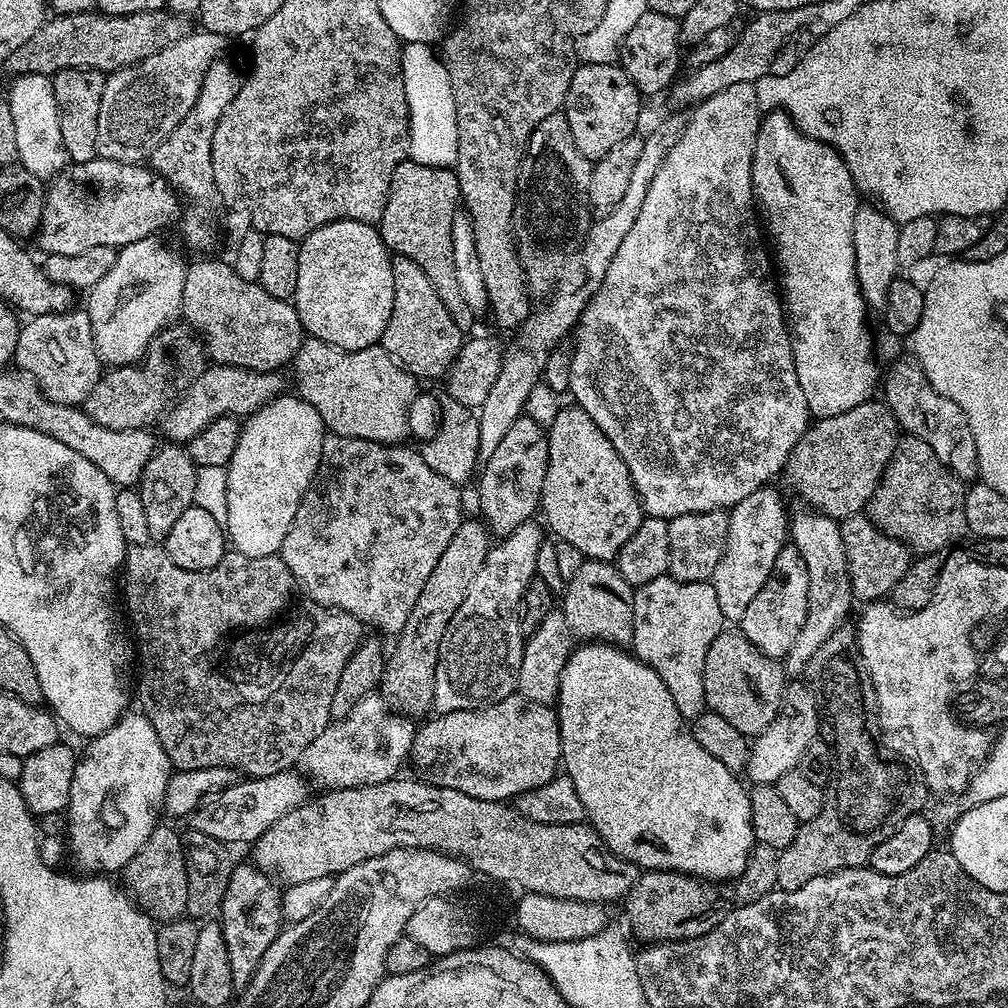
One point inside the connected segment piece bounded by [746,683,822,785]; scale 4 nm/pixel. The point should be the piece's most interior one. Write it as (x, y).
(778, 750)

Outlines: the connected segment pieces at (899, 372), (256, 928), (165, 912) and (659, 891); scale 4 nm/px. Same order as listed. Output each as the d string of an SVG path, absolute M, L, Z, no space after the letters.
M911 359L900 360L888 368L888 373L882 376L883 403L888 405L897 425L907 435L918 438L938 454L938 458L961 482L972 482L977 479L978 450L974 446L974 434L970 430L970 422L966 422L966 414L950 402L950 398L942 398L934 386L926 378L919 364Z
M237 863L233 867L218 913L222 938L226 942L226 954L230 954L232 988L236 990L244 989L252 981L261 958L282 931L282 892L277 881L269 873L261 872L251 863L248 864Z
M164 822L146 838L146 846L130 858L122 870L123 887L136 901L136 906L152 917L153 921L178 920L185 915L186 906L186 862L184 861L184 841L181 833L167 828Z
M641 871L634 886L628 891L622 907L628 915L628 924L638 939L645 945L664 944L668 940L698 938L732 911L733 897L723 883L702 880L699 876L688 876L685 872Z

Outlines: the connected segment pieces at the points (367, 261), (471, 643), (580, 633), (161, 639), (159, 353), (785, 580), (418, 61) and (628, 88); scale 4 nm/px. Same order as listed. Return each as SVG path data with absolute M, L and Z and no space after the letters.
M335 220L314 230L299 241L299 246L298 286L294 303L305 333L313 340L321 340L347 352L379 345L386 330L386 322L390 322L390 310L394 310L392 256L379 231L370 224Z
M529 522L518 526L518 530L514 530L509 536L503 537L489 547L486 562L482 562L482 570L474 574L474 582L470 582L470 590L466 590L466 598L462 598L462 606L458 606L454 618L450 618L446 626L446 634L442 634L442 646L438 646L438 666L434 670L432 707L437 713L473 711L475 708L496 703L517 691L518 670L522 666L526 639L522 631L524 591L536 576L538 546L546 542L545 529L539 523L537 524Z
M584 559L582 566L564 585L562 610L566 614L573 637L580 642L615 644L627 649L634 634L633 585L622 578L615 563Z
M149 542L131 545L124 554L122 569L122 596L128 607L128 616L132 619L132 628L136 631L134 644L138 649L138 684L140 680L140 704L150 726L154 726L154 734L158 734L158 742L162 742L162 750L170 758L173 769L202 770L212 766L235 768L237 773L248 778L269 776L279 772L287 772L299 761L300 756L322 734L322 730L330 723L330 698L334 698L334 686L338 686L338 678L350 662L350 654L365 639L366 628L350 614L339 612L337 608L327 608L310 597L304 595L298 587L294 574L281 560L279 555L266 558L250 558L235 550L225 551L222 562L205 572L182 570L170 558L163 543Z
M184 326L164 328L148 344L143 360L135 365L117 365L107 369L83 402L84 413L98 426L110 430L151 427L167 413L173 402L183 395L208 367L203 341Z
M785 546L774 562L774 570L770 574L766 586L762 586L762 590L758 590L758 594L754 594L754 602L750 602L750 606L746 606L746 614L742 614L742 618L738 621L738 628L759 652L773 658L783 658L788 655L790 646L794 646L794 638L798 638L798 630L802 630L802 622L806 622L807 617L808 575L806 574L806 562L802 562L802 554L798 554L796 548Z
M404 44L400 65L408 103L408 155L422 166L452 168L458 158L458 118L450 74L430 44Z
M619 63L585 64L576 69L574 78L570 78L570 90L564 99L563 114L570 122L570 135L574 137L574 146L590 161L608 156L618 142L637 135L640 124L640 92L630 82L626 70Z

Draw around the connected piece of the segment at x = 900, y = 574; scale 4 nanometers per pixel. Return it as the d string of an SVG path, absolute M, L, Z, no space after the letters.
M867 515L848 516L839 521L839 526L844 553L848 559L848 577L853 597L857 601L864 600L863 602L883 601L894 590L894 586L902 582L914 559L913 553L873 526Z

